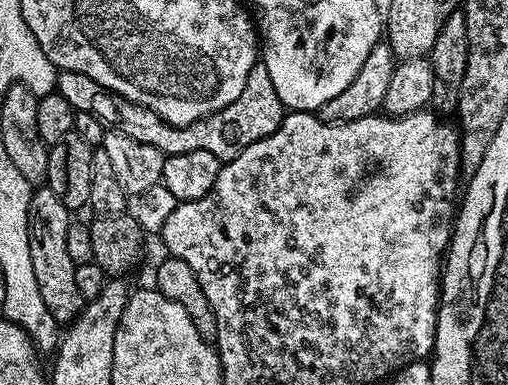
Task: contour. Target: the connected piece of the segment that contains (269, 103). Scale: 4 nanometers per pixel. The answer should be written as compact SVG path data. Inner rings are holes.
M258 63L250 71L246 79L246 87L242 87L242 95L238 95L229 105L225 105L228 113L216 109L207 114L207 118L200 125L199 144L205 149L216 149L220 162L233 161L232 153L246 151L254 143L266 139L280 124L284 122L286 110L284 104L278 99L278 91L274 91L274 83L270 83L270 71L262 63Z

